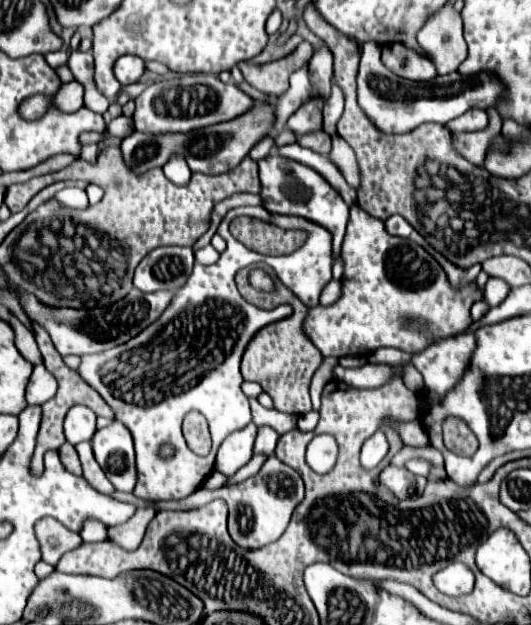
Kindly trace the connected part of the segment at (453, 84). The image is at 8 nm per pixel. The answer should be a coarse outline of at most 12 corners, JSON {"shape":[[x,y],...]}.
{"shape":[[362,45],[358,103],[386,133],[494,109],[492,71],[396,77]]}

